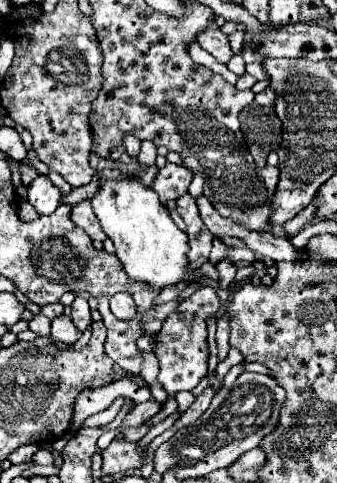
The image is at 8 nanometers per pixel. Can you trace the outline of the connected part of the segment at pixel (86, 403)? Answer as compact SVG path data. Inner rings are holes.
M129 378L113 380L113 382L109 382L105 386L97 386L97 388L85 388L75 400L75 414L73 414L69 432L75 434L87 416L109 408L113 404L113 400L119 396L131 398L133 402L147 402L147 388L145 386L137 388L137 384L133 384Z

